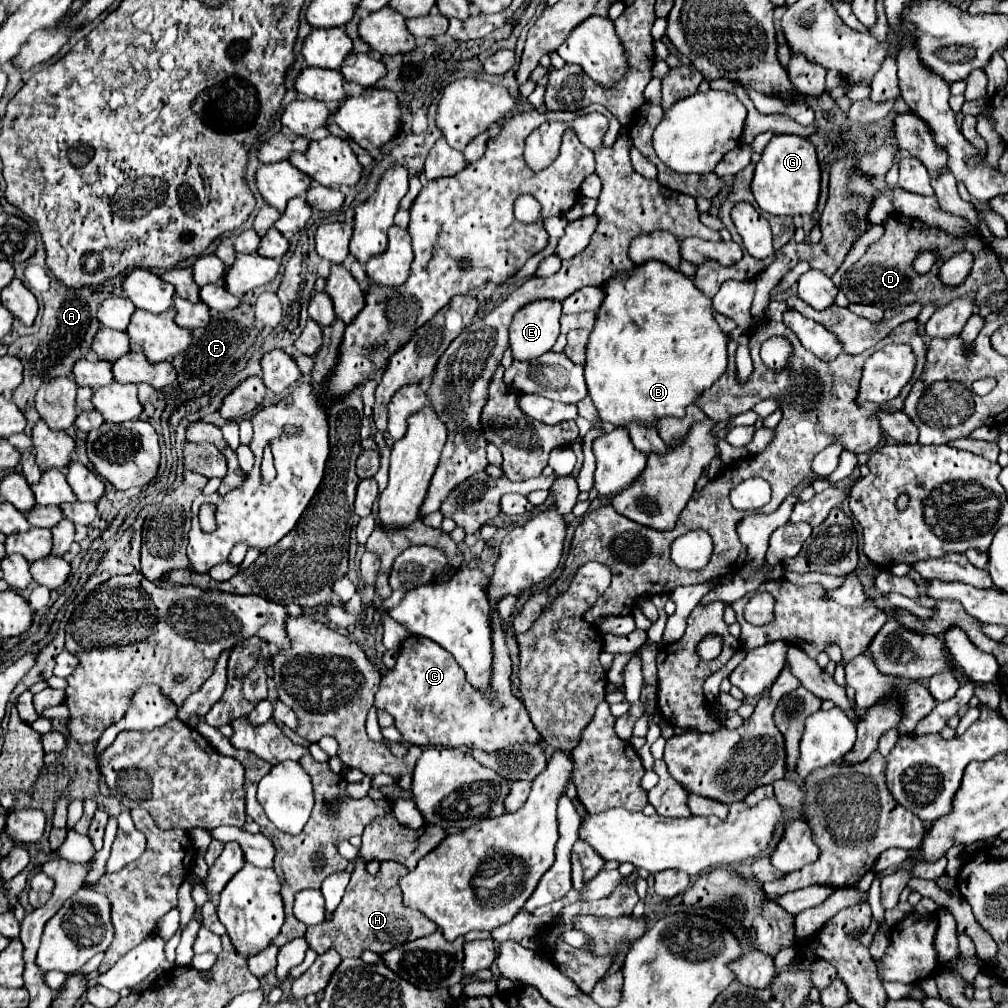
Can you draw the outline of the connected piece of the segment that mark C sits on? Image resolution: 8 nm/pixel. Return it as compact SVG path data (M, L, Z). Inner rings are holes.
M491 609L491 627L493 627L493 645L495 645L495 657L493 657L493 689L497 691L497 699L483 697L477 689L473 689L467 679L465 671L455 663L453 655L449 651L443 651L437 643L431 643L431 639L423 639L419 635L411 635L401 643L399 657L393 669L385 673L381 679L381 687L375 695L375 707L385 709L395 717L395 727L403 733L403 739L409 745L417 747L459 747L459 749L481 749L485 753L499 753L501 749L513 747L515 743L541 743L539 731L529 719L529 713L523 709L523 703L513 695L511 689L511 659L507 653L507 645L503 639L503 631L499 625L499 617L495 609Z

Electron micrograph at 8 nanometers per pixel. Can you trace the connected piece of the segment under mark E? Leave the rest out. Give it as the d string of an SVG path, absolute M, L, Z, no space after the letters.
M533 301L515 313L509 325L509 347L515 361L531 361L547 353L559 337L559 301Z

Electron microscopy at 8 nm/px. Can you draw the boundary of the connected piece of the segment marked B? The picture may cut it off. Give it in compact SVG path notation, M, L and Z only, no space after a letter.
M647 261L635 267L631 275L611 279L603 285L607 293L601 311L597 313L595 329L587 343L585 381L587 391L599 411L599 417L615 427L641 423L655 427L663 417L683 419L685 409L703 395L727 367L729 335L719 329L711 313L711 299L705 297L689 277L659 261Z

